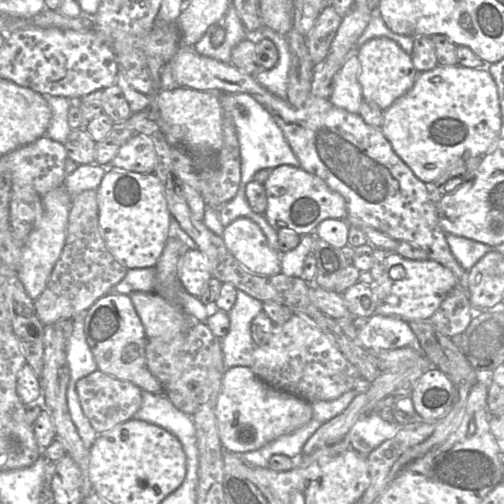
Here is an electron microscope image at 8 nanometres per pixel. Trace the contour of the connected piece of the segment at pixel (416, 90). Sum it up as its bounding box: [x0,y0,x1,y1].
[381,64,501,183]

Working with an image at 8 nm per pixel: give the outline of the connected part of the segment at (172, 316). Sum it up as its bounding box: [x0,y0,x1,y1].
[130,292,189,342]

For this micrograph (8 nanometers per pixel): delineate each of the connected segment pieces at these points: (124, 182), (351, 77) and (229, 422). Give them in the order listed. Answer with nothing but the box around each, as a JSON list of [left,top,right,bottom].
[[97,167,170,269],[328,54,363,113],[215,366,313,453]]

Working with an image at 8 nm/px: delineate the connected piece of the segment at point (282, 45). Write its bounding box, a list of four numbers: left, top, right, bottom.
[252,26,290,99]

